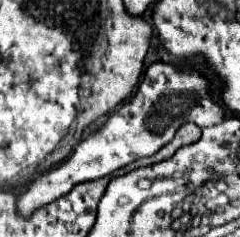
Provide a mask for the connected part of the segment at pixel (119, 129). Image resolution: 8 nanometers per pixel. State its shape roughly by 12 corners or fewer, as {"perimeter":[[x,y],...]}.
{"perimeter":[[167,63],[41,173],[19,213],[155,155],[189,121],[223,121],[199,73]]}

